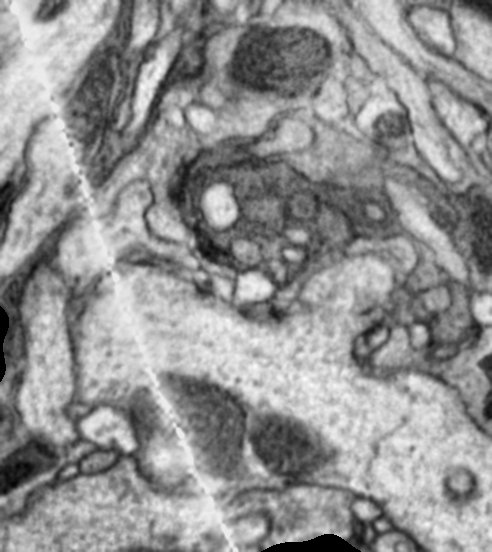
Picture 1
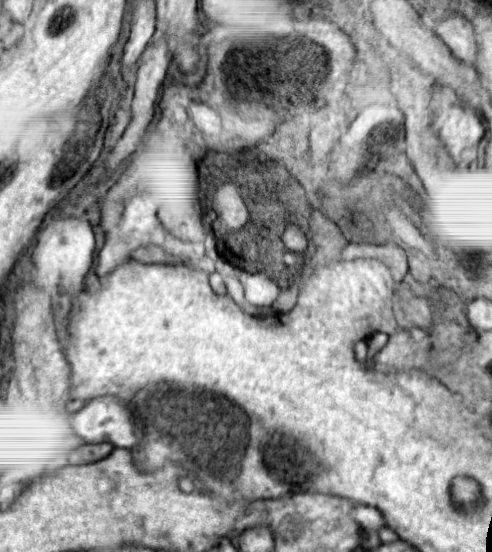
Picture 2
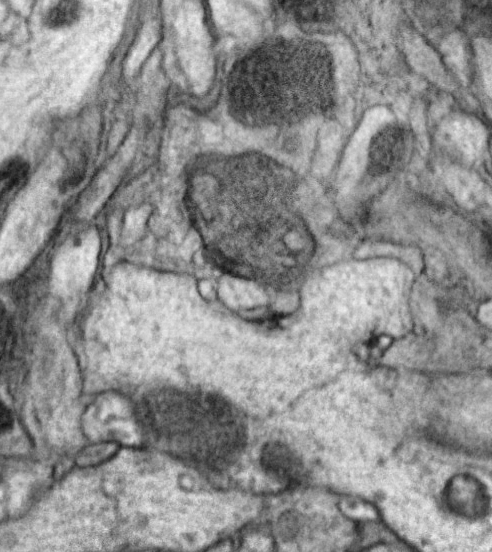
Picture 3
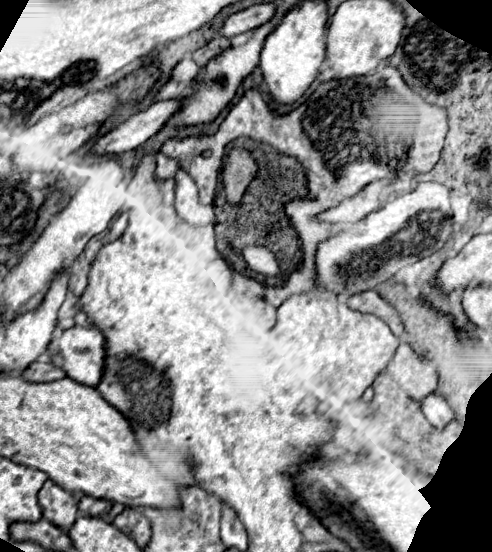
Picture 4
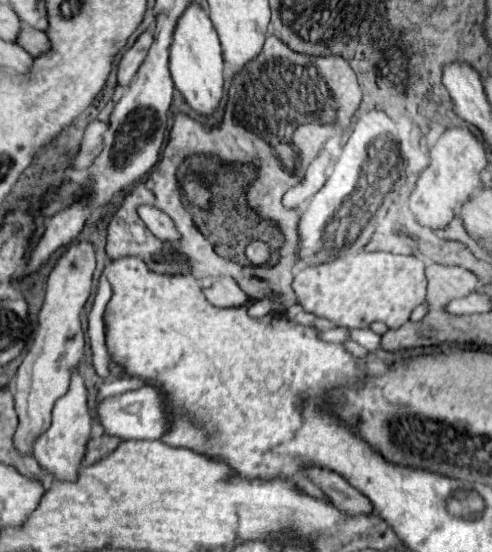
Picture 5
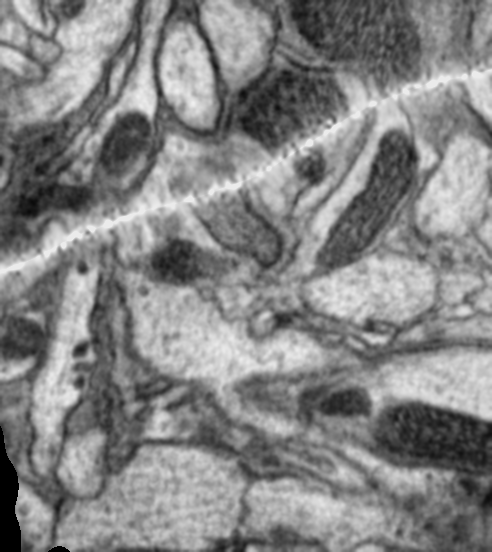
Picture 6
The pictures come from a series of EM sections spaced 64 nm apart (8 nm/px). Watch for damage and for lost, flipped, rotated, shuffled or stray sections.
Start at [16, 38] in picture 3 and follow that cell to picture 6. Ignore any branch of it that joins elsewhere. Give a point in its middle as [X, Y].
[45, 51]

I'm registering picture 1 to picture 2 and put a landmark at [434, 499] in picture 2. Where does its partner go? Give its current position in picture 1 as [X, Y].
[429, 491]

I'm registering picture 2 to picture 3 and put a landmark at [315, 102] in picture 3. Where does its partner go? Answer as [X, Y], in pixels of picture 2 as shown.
[308, 102]

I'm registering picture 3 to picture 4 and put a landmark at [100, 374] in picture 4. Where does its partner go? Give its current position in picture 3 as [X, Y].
[153, 431]

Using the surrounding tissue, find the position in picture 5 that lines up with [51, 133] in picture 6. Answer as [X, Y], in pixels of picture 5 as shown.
[57, 132]

